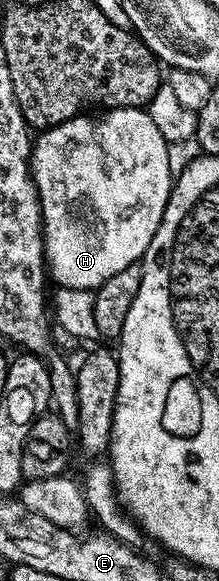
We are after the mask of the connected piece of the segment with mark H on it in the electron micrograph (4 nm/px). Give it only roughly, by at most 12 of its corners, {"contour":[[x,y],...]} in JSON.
{"contour":[[143,108],[40,131],[31,179],[61,288],[140,263],[167,139]]}

